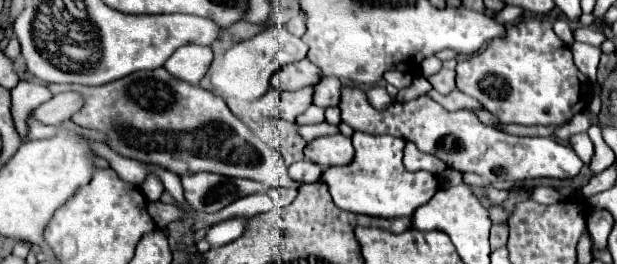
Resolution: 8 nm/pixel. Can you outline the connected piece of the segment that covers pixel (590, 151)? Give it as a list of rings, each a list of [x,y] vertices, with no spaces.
[[[574,134],[568,138],[568,144],[584,164],[590,164],[590,160],[594,156],[594,144],[588,138],[588,134]]]

